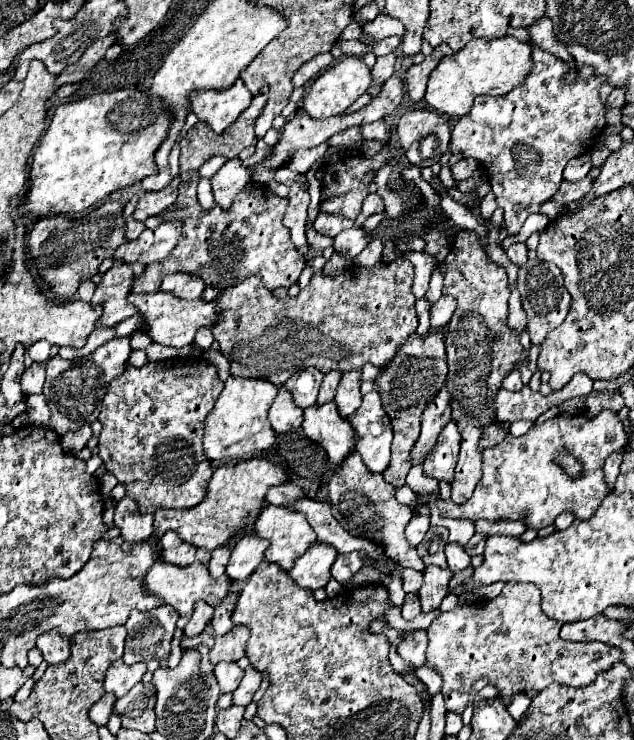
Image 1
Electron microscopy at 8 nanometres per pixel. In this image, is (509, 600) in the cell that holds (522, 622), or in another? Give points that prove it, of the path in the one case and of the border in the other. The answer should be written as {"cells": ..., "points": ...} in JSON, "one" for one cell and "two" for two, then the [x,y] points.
{"cells":"one","points":[[508,618]]}

